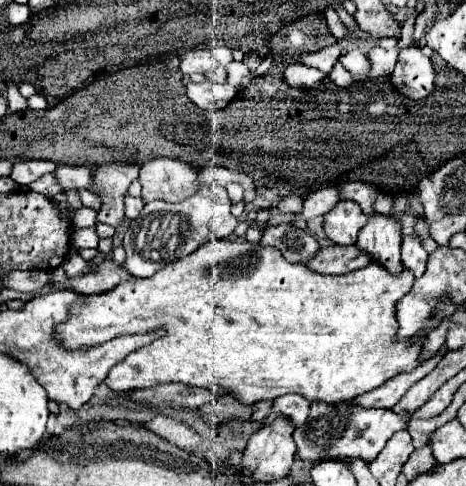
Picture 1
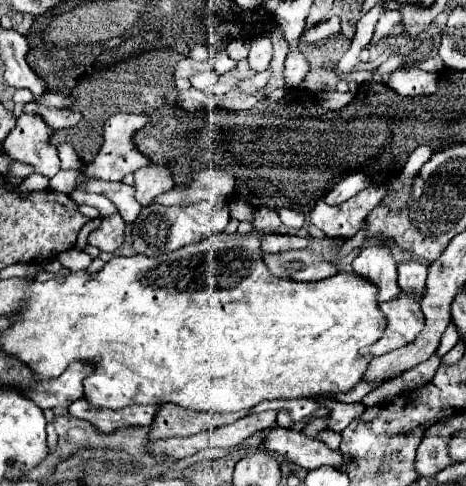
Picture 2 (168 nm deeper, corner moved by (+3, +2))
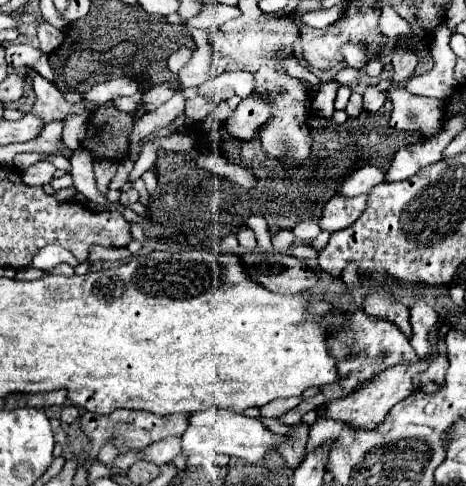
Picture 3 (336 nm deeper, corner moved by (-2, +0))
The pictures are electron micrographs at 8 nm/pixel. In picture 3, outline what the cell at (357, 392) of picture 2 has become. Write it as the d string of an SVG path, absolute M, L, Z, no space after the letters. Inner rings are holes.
M302 396L275 399L260 407L261 417L278 418L302 402Z

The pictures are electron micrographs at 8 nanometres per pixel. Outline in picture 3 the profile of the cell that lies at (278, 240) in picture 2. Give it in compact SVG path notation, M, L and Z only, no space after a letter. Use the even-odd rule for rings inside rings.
M296 243L288 249L288 255L294 255L298 259L316 259L318 257L318 251L310 245L302 245L302 243Z

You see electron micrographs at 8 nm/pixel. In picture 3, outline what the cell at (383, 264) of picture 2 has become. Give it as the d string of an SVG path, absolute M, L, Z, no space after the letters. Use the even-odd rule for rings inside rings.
M384 289L374 291L366 297L366 305L364 305L364 313L386 319L390 323L394 323L396 327L400 327L400 331L410 339L412 337L412 327L410 327L410 315L408 315L408 307L400 305L396 301L396 297L392 297L390 293L386 293Z

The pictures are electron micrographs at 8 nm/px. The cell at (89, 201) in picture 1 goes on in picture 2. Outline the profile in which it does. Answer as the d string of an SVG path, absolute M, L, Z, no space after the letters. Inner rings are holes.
M113 213L105 217L105 229L95 229L93 233L89 233L89 245L95 245L107 253L115 253L123 241L123 233L125 223L119 213Z

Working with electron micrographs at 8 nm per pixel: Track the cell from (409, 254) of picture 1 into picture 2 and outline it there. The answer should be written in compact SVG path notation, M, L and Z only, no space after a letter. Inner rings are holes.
M411 259L411 261L401 261L397 269L399 269L399 287L403 291L423 291L425 289L427 265Z

